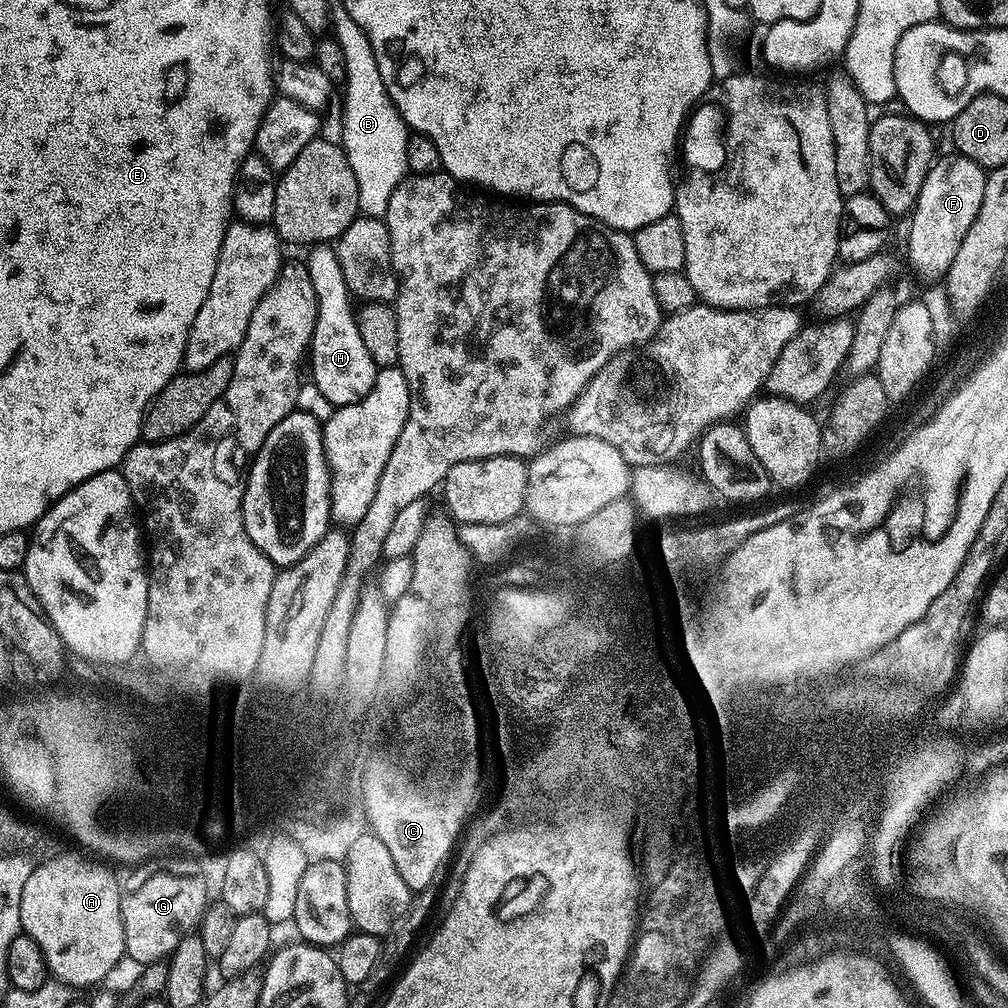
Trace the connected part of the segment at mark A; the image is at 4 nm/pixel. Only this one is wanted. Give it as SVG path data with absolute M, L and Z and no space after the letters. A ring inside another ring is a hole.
M75 851L60 852L33 867L26 886L22 886L20 926L23 935L38 942L49 973L79 988L106 979L126 953L120 913L121 881L116 881L107 863Z

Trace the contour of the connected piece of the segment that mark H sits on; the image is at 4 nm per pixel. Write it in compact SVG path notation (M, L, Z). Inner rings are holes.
M317 243L311 245L307 252L306 263L310 282L314 282L317 302L316 325L310 345L310 380L318 386L318 390L322 390L322 394L326 394L326 398L330 398L333 406L353 404L370 394L378 369L374 358L370 358L366 346L362 343L362 334L358 334L354 304L342 278L342 266L338 266L335 247L331 243Z

